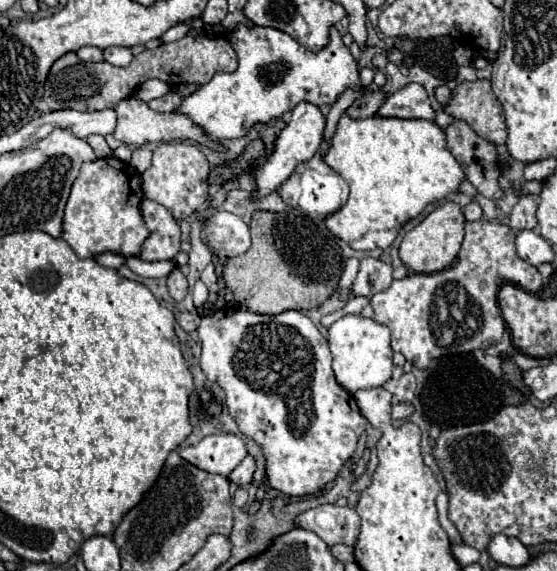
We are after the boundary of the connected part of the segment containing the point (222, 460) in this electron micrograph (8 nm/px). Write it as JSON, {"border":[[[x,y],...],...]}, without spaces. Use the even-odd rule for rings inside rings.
{"border":[[[214,434],[206,436],[196,446],[180,450],[180,456],[200,470],[228,476],[228,472],[232,472],[232,468],[236,468],[236,464],[248,456],[248,450],[240,436]]]}

